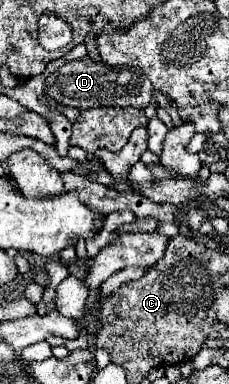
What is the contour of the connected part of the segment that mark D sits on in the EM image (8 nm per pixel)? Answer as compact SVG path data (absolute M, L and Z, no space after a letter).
M89 56L67 62L57 72L47 78L47 92L53 100L73 108L97 108L97 106L135 106L145 108L153 96L153 86L149 78L135 66L109 66L103 62L93 62Z

